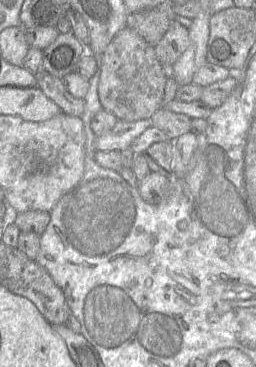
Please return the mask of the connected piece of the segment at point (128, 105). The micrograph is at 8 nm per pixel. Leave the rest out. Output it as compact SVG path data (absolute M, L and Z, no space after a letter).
M124 27L111 40L100 57L100 79L98 83L98 96L102 109L115 115L118 120L137 121L149 119L162 107L165 85L170 72L156 57L155 48L149 45L136 31Z

